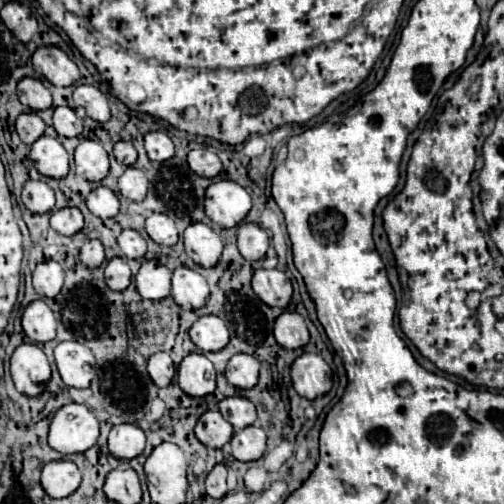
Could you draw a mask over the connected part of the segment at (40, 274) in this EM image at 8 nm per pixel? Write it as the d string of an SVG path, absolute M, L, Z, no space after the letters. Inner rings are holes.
M42 261L32 271L32 283L38 295L56 297L64 283L64 269L56 261Z

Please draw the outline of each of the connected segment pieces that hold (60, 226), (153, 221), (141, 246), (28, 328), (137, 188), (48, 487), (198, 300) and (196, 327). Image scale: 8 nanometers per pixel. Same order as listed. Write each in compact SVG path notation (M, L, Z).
M66 207L66 209L52 211L50 227L60 235L74 235L84 227L84 219L76 207Z
M152 213L146 217L146 231L152 241L160 245L174 245L178 241L178 229L174 221L164 213Z
M124 229L118 237L118 245L122 249L122 253L130 259L136 259L136 257L142 257L144 251L146 251L146 241L142 239L142 235L134 229Z
M42 299L32 301L24 309L22 327L24 327L24 333L36 343L52 341L56 337L56 317Z
M128 167L122 173L122 177L118 179L118 189L120 189L122 197L132 199L132 201L142 201L146 197L148 179L146 179L144 171L140 171L136 167Z
M60 459L60 461L50 461L46 463L46 467L42 467L40 483L50 497L60 499L74 493L80 481L82 481L82 473L72 461Z
M176 267L172 275L172 297L184 309L200 309L208 297L206 279L188 267Z
M202 315L190 327L190 339L202 351L220 351L228 343L228 329L218 315Z

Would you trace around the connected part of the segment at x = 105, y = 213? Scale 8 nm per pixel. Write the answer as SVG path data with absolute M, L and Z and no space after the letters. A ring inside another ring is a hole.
M96 187L88 199L86 199L86 205L88 209L100 217L100 219L110 219L114 215L118 215L118 207L120 207L120 201L118 201L118 195L108 189L108 187Z

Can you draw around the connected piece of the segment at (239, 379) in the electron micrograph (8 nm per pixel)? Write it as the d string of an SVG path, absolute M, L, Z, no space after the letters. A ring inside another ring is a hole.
M240 353L228 361L226 379L230 385L238 389L250 389L258 383L258 369L260 369L258 359L254 359L252 355Z

